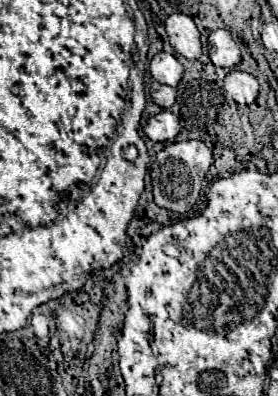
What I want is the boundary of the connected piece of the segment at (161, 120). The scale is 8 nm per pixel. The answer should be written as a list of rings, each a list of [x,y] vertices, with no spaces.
[[[162,110],[148,120],[144,132],[152,142],[172,142],[180,132],[180,120],[170,110]]]

